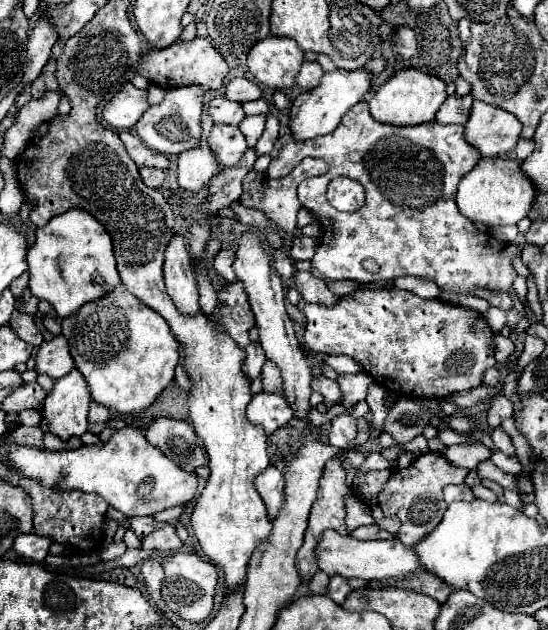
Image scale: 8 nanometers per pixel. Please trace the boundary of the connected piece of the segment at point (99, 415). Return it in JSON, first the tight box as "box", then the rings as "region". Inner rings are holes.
{"box":[88,400,110,424],"region":[[[92,400],[88,420],[90,420],[92,424],[104,424],[104,422],[108,420],[108,416],[110,416],[108,408],[102,408],[102,404],[98,404],[98,402],[94,402],[94,400]]]}

